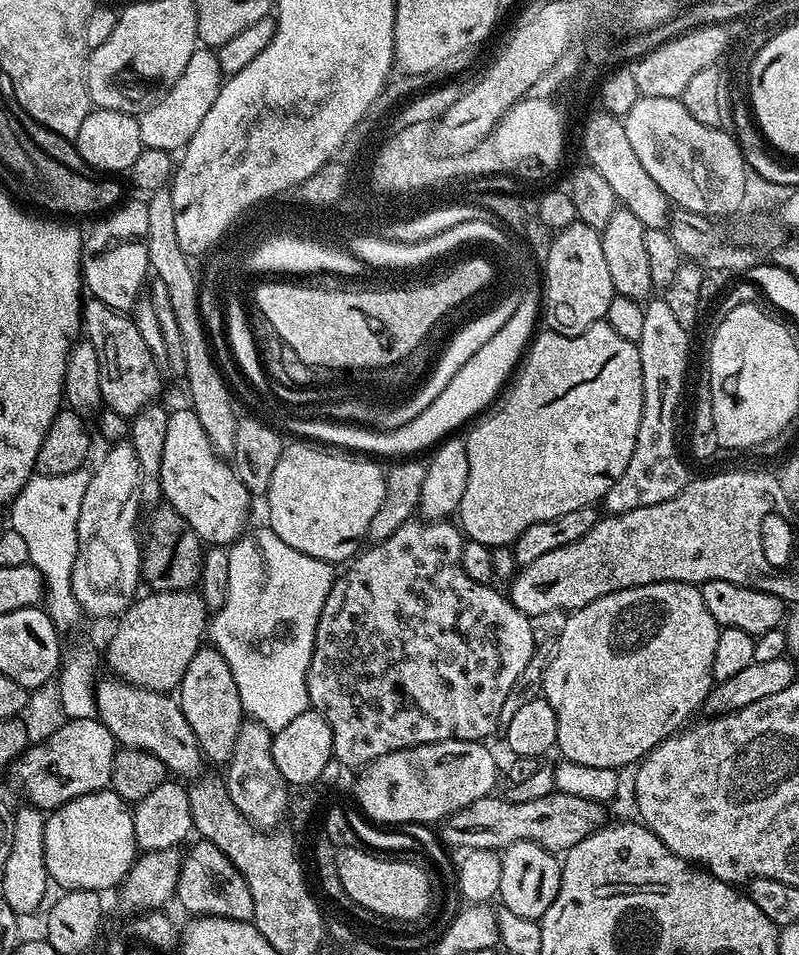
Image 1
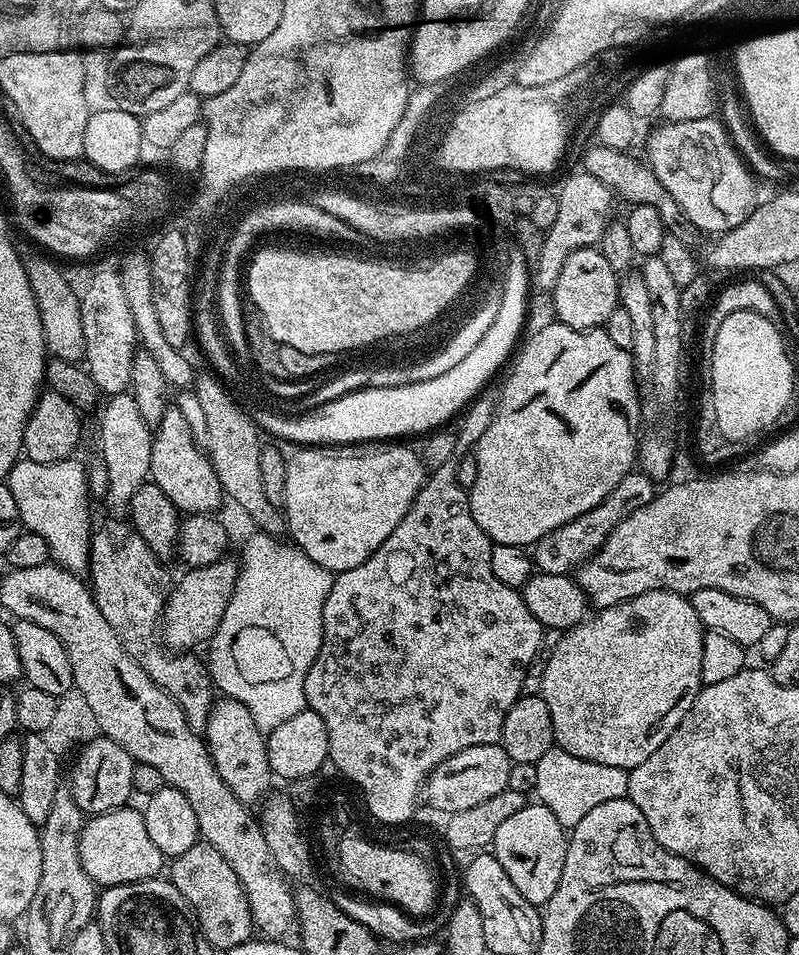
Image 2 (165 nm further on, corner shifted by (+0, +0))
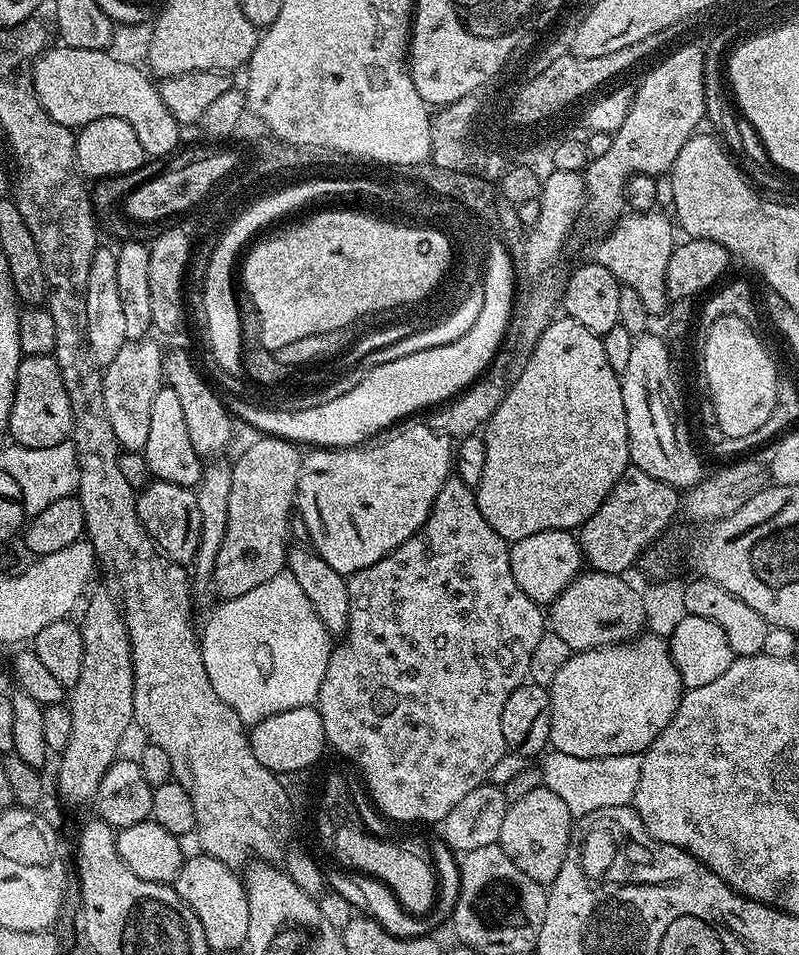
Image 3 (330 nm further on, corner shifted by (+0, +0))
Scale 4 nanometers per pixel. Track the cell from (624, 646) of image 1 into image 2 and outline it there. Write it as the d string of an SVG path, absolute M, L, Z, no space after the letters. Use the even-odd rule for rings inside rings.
M650 590L646 594L638 594L634 598L623 600L609 608L593 611L582 623L567 629L561 635L558 646L554 646L547 653L548 661L544 667L542 686L538 693L546 702L546 706L550 706L550 722L554 726L555 747L568 751L576 758L585 759L586 762L616 766L625 770L631 770L634 766L646 762L646 758L650 758L650 754L654 754L654 750L658 750L658 746L662 746L662 742L666 742L666 738L670 738L670 734L674 734L678 722L682 722L682 718L686 718L690 706L694 706L694 698L700 693L704 684L702 642L705 631L698 614L694 614L691 599L680 595L679 592L668 590Z

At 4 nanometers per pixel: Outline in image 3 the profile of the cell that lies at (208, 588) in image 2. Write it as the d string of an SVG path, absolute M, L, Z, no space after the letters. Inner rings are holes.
M264 434L256 439L260 440L230 464L230 518L212 575L213 585L218 586L224 600L233 600L254 590L254 586L262 586L262 582L270 582L285 571L288 559L290 517L296 503L302 452L293 441L278 436Z

